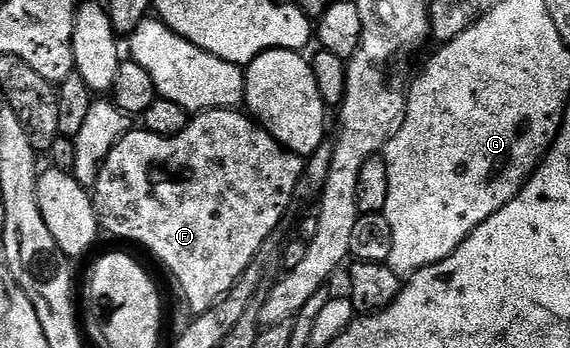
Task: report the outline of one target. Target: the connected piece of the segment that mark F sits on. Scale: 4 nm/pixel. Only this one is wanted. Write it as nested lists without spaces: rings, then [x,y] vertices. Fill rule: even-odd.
[[[211,108],[208,112],[195,115],[190,124],[178,136],[157,136],[145,130],[131,130],[119,141],[108,154],[99,170],[99,178],[94,184],[92,195],[94,209],[98,211],[98,223],[114,236],[122,240],[131,240],[142,248],[147,248],[168,271],[174,275],[176,283],[182,287],[182,296],[191,308],[191,313],[197,314],[212,310],[214,304],[226,297],[238,284],[240,277],[259,259],[258,251],[266,244],[266,239],[278,228],[278,223],[286,216],[294,196],[298,192],[298,183],[302,180],[304,171],[303,157],[288,151],[279,144],[272,134],[267,132],[257,120],[251,118],[245,111],[229,108]]]

